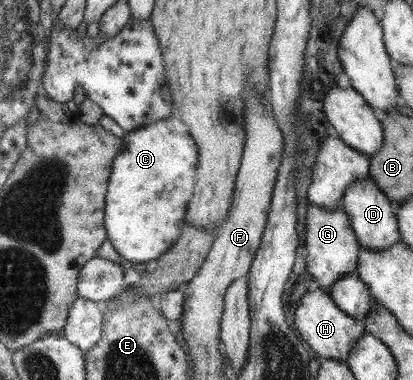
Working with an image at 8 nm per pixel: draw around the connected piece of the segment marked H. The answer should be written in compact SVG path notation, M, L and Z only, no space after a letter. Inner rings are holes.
M320 288L304 292L294 311L294 325L302 339L308 343L308 347L320 358L340 361L342 364L347 364L346 358L350 348L354 348L354 342L366 333L365 325L361 320L349 317L336 305L333 298Z

